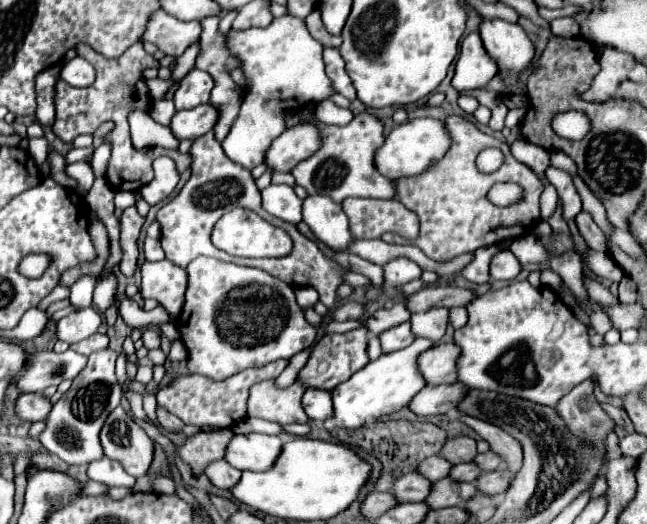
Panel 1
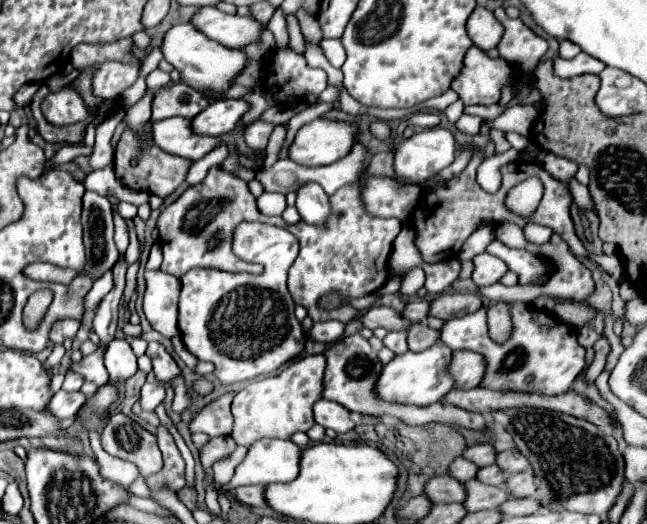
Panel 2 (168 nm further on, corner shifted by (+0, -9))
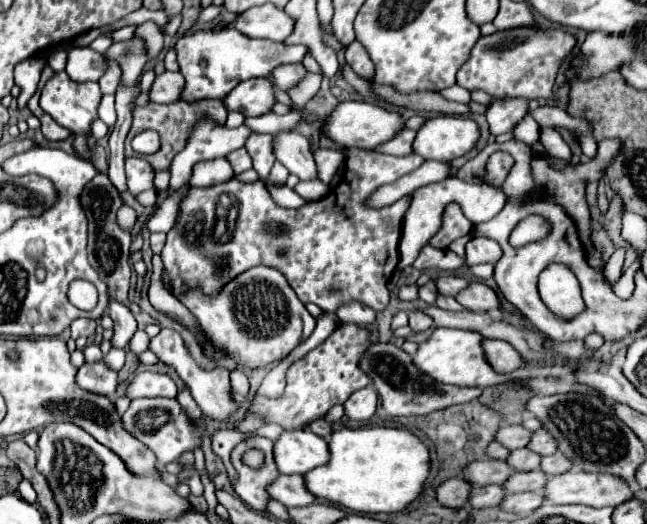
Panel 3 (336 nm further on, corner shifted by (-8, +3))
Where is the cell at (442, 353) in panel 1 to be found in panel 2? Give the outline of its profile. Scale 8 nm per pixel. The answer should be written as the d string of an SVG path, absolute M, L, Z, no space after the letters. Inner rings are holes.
M456 350L448 370L456 380L456 388L476 388L484 378L484 358L472 350Z

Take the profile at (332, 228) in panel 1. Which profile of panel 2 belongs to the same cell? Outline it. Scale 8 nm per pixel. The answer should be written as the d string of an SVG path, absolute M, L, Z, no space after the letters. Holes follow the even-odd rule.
M308 182L296 192L296 208L300 212L300 218L308 224L324 224L324 220L330 214L328 196L316 182Z

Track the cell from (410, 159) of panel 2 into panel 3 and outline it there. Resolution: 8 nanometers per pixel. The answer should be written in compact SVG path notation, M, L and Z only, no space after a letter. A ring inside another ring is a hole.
M436 116L424 122L414 138L414 154L424 160L452 162L474 148L478 140L478 126L462 116Z

